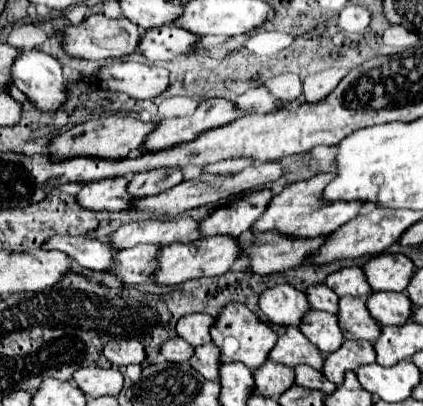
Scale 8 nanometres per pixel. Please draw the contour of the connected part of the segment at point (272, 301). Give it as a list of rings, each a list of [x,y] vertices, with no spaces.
[[[278,285],[260,295],[260,309],[274,325],[298,327],[310,311],[310,303],[302,291],[292,285]]]

